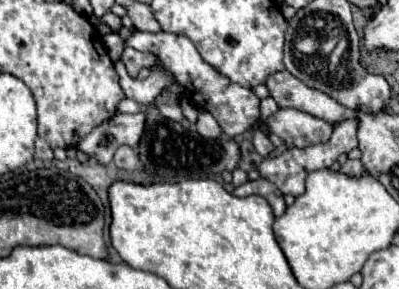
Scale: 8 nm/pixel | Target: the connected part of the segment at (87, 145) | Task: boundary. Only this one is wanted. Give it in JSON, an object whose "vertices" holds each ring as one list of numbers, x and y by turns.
{"vertices":[[118,112,110,120,96,126,78,144,78,148,84,150,88,156,94,156,100,164,108,164,118,146,126,144,136,148,140,136,144,134,144,120,146,120,146,112,136,112,136,114]]}

